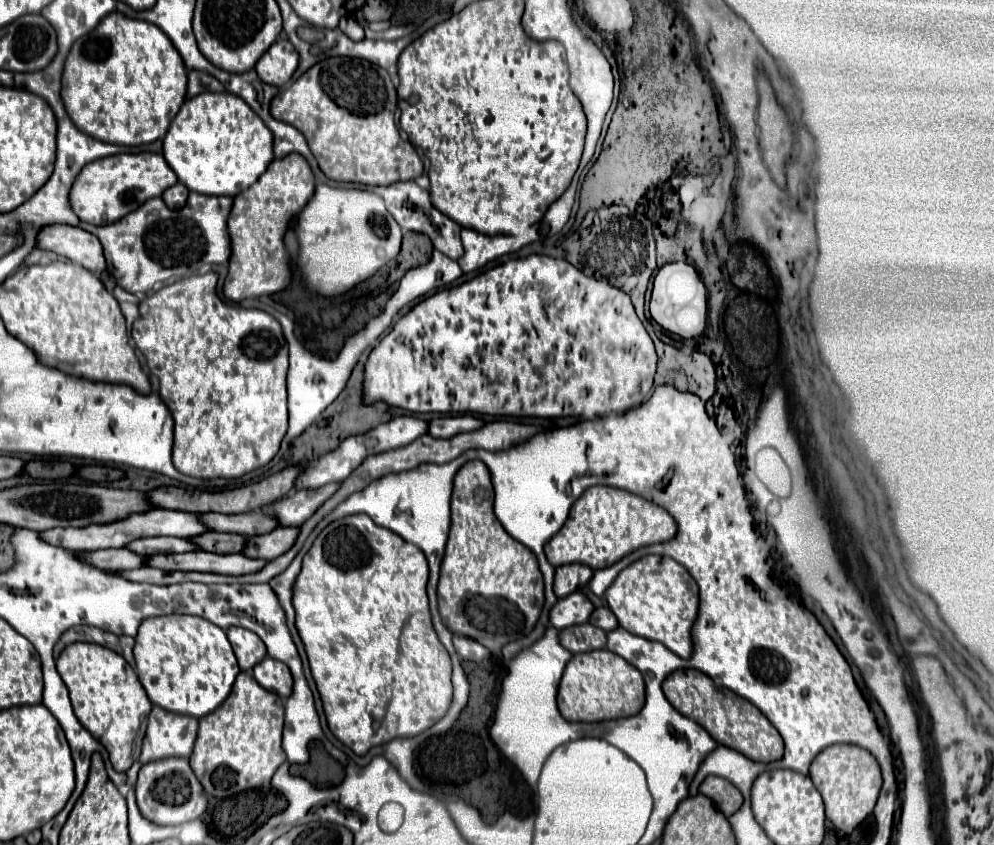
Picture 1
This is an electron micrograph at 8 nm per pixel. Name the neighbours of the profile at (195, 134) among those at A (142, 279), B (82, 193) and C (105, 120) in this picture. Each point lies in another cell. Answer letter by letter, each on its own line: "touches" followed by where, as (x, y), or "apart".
A: touches (212, 195)
B: touches (170, 166)
C: touches (172, 118)

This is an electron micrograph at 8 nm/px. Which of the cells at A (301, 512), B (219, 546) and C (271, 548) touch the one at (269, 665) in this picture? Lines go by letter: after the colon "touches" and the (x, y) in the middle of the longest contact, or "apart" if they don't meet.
A: apart
B: apart
C: apart

